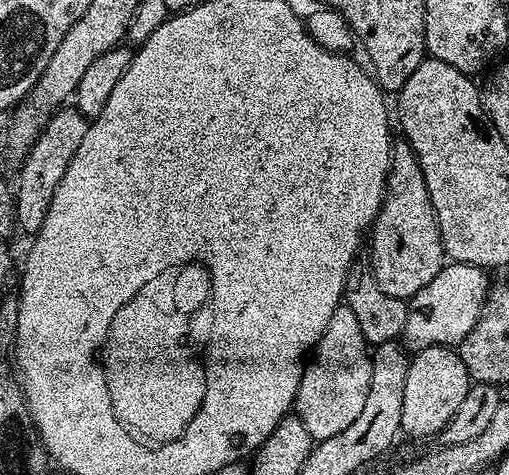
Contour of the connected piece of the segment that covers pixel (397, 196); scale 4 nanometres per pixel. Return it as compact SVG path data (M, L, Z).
M400 141L393 146L388 187L384 190L384 203L370 228L370 243L371 239L370 266L378 281L378 289L382 289L382 293L390 293L390 297L405 301L412 299L418 289L426 289L426 285L430 285L430 281L438 277L446 262L422 165L414 149L406 142Z

